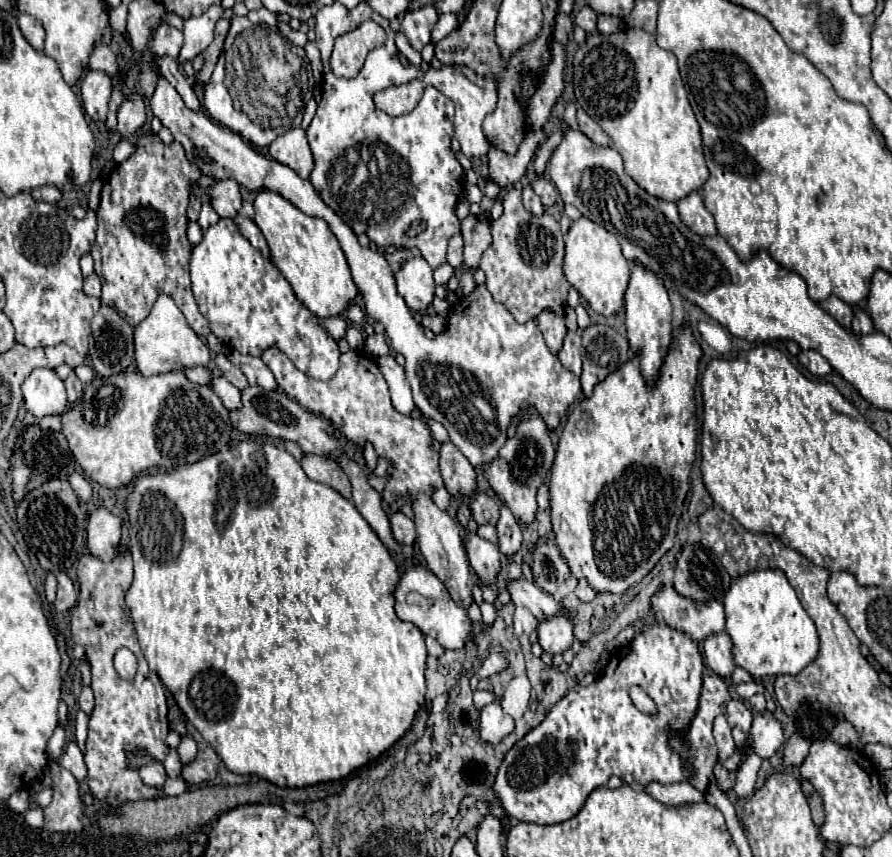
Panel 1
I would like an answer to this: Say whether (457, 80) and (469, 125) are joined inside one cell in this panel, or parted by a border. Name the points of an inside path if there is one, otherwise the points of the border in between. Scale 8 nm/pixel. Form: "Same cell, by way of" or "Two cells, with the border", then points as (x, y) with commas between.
Same cell, by way of (467, 118)

